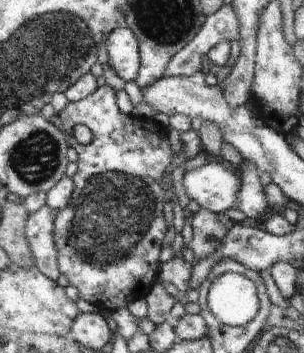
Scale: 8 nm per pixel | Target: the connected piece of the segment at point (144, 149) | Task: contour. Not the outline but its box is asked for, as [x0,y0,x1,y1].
[55,84,172,313]

